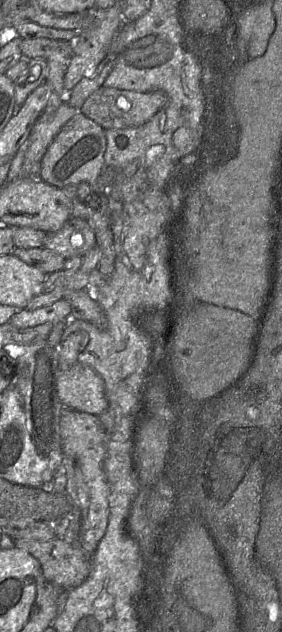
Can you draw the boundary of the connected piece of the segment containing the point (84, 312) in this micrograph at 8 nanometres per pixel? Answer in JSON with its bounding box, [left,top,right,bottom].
[64,290,107,329]

